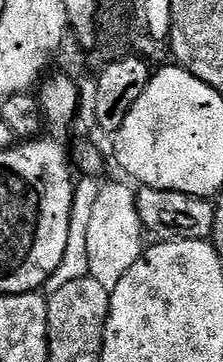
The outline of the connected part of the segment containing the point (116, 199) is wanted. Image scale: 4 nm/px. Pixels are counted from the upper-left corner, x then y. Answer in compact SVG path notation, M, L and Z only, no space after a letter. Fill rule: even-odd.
M104 183L98 193L98 199L91 210L90 225L86 228L87 256L89 258L88 274L98 285L113 288L130 273L146 250L146 230L139 219L136 208L135 190L124 183Z

